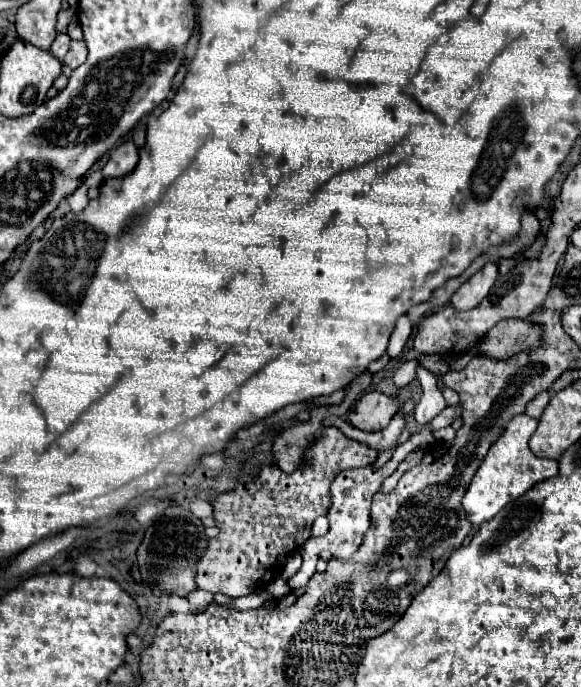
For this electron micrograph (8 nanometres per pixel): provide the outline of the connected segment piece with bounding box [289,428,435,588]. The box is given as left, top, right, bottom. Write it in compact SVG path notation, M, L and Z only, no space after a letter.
M419 428L417 432L411 434L411 438L399 446L393 454L393 458L381 466L381 468L375 468L375 466L365 466L365 468L351 468L351 470L345 470L345 472L339 472L339 476L333 480L331 484L331 506L329 506L329 512L327 512L327 518L329 518L329 532L323 536L323 538L309 538L307 544L301 546L301 554L303 554L303 566L301 570L289 580L289 586L291 588L301 588L305 586L316 572L316 564L319 560L319 552L321 550L329 550L333 552L337 558L349 558L351 554L357 552L357 548L361 546L363 542L363 536L367 532L367 524L369 524L369 508L371 508L371 498L375 492L381 490L383 486L383 480L387 476L391 476L397 466L405 460L405 456L413 450L417 450L419 446L421 448L427 448L435 442L433 434L427 430L427 428Z

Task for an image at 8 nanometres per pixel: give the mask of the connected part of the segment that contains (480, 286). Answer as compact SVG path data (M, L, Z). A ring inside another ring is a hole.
M495 262L485 264L485 268L481 268L481 272L477 272L465 284L461 284L461 288L451 296L453 308L455 310L475 308L489 294L491 286L495 284L495 278L497 278L497 264Z

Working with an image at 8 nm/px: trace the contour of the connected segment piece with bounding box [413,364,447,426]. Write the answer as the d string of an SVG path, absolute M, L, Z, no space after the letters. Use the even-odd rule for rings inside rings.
M421 364L417 366L417 380L423 386L423 396L417 402L413 416L417 420L419 426L425 426L429 420L433 420L441 410L447 408L447 402L443 400L441 388L439 388L439 380L435 378L435 374L431 374L427 368L423 368Z

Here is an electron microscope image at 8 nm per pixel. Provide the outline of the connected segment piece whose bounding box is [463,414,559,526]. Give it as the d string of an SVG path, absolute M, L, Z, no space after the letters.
M521 414L511 420L511 424L505 428L505 432L499 436L499 440L493 442L493 448L489 448L487 456L483 458L479 470L475 472L473 480L469 482L465 496L463 496L463 508L467 512L467 520L473 526L479 526L485 520L491 520L503 506L507 506L517 496L523 496L525 490L529 490L533 484L549 480L559 474L557 460L537 458L529 450L529 438L537 430L537 420Z

